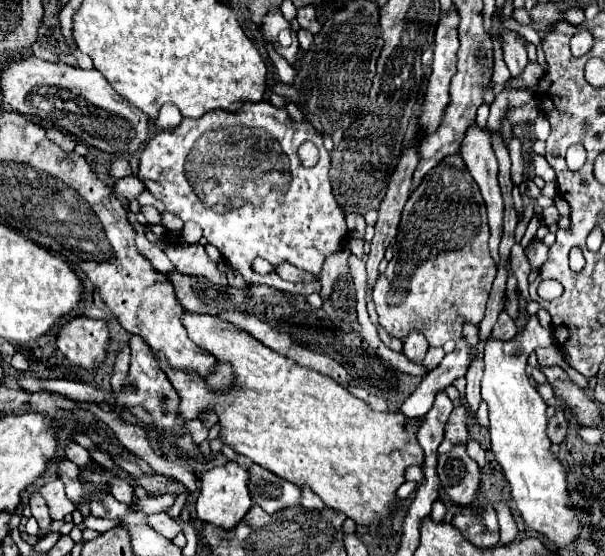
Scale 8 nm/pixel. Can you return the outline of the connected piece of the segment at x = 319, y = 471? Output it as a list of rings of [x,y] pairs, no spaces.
[[[185,313],[185,315],[183,315],[183,325],[185,325],[189,337],[191,337],[199,347],[203,347],[203,349],[207,349],[209,353],[213,353],[219,363],[229,361],[229,363],[233,365],[233,369],[235,369],[235,373],[237,373],[235,387],[243,387],[243,389],[231,389],[229,393],[213,393],[213,391],[205,385],[205,379],[203,379],[203,377],[199,377],[199,375],[195,375],[195,373],[187,373],[187,371],[173,369],[173,367],[167,365],[167,361],[161,361],[161,359],[159,359],[161,369],[165,369],[165,373],[169,375],[173,387],[177,389],[177,393],[179,393],[179,397],[181,397],[181,405],[179,405],[181,417],[183,417],[183,419],[193,419],[193,417],[197,417],[197,415],[203,413],[203,411],[213,411],[213,413],[217,413],[217,415],[219,415],[219,423],[221,423],[221,433],[219,433],[219,435],[223,437],[223,441],[225,441],[227,445],[235,447],[241,455],[249,457],[253,463],[269,469],[271,473],[287,479],[287,481],[291,481],[291,483],[295,483],[295,485],[299,485],[299,487],[307,487],[307,485],[309,485],[311,491],[313,491],[315,495],[319,495],[319,497],[325,501],[327,507],[345,513],[345,515],[347,515],[349,519],[353,519],[357,525],[365,525],[365,527],[373,527],[373,525],[375,525],[375,527],[379,527],[379,531],[381,531],[383,537],[391,537],[391,535],[393,535],[393,531],[391,531],[391,517],[393,517],[393,513],[395,513],[395,505],[399,503],[397,489],[405,483],[405,471],[407,471],[407,467],[411,467],[411,465],[421,465],[423,459],[425,459],[425,455],[421,453],[421,445],[417,445],[417,429],[421,427],[421,421],[417,421],[417,425],[405,425],[405,417],[401,417],[399,413],[377,413],[377,411],[373,411],[363,399],[353,397],[341,383],[337,383],[337,381],[333,381],[331,377],[325,377],[325,375],[321,375],[321,373],[315,373],[315,371],[311,371],[311,369],[299,367],[295,361],[291,361],[291,359],[287,359],[287,357],[271,351],[269,347],[261,345],[261,341],[257,341],[253,335],[249,335],[249,333],[233,327],[233,323],[229,323],[229,321],[221,319],[221,317]]]

